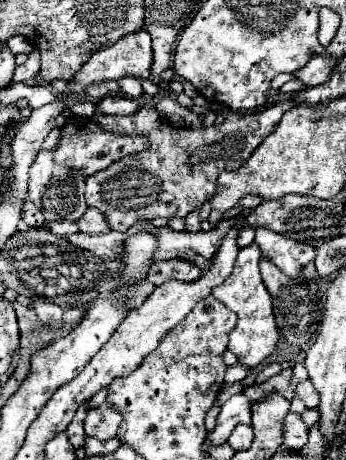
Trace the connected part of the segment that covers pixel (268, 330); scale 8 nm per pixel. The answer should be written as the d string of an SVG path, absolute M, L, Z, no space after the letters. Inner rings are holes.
M250 243L248 247L242 247L234 265L234 271L230 277L216 289L212 289L212 297L222 301L228 309L232 309L238 315L238 325L230 331L230 343L228 349L238 355L238 361L246 367L256 367L260 361L264 361L278 343L278 331L274 323L272 313L272 299L260 279L258 261L262 253L256 243Z

